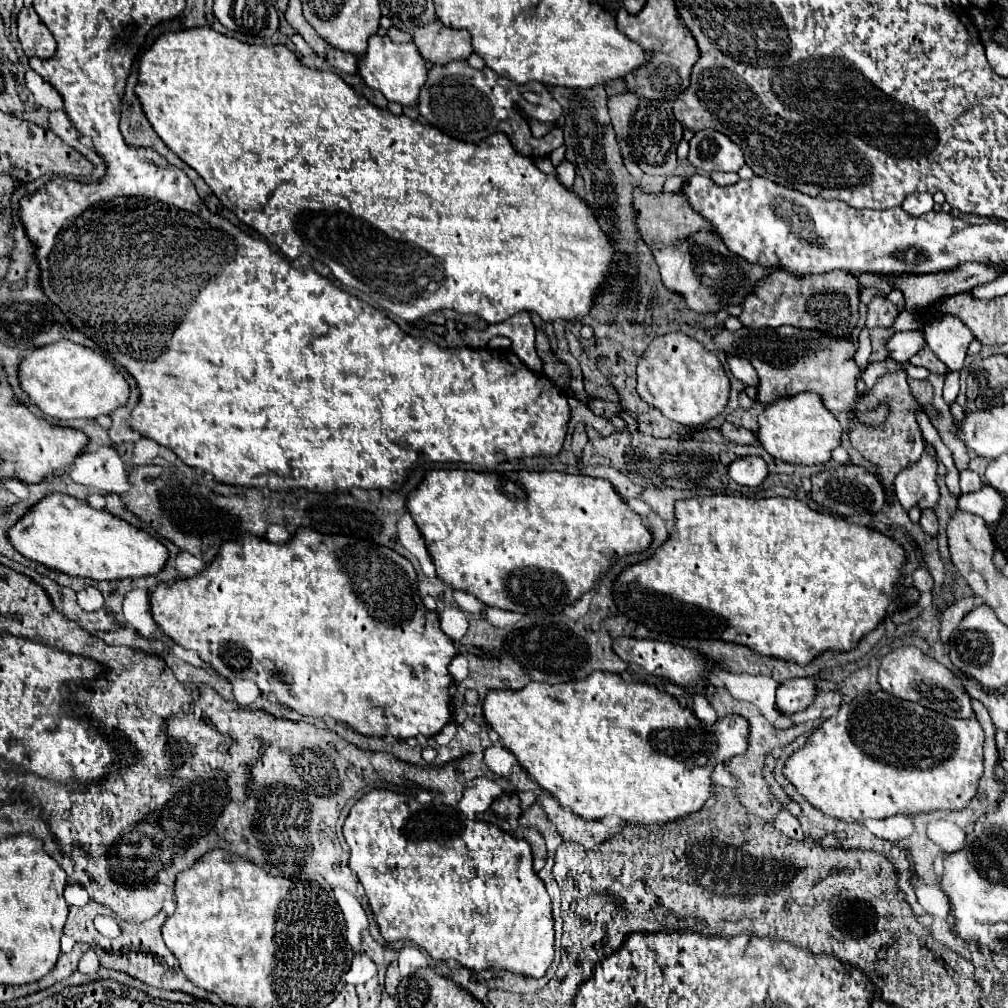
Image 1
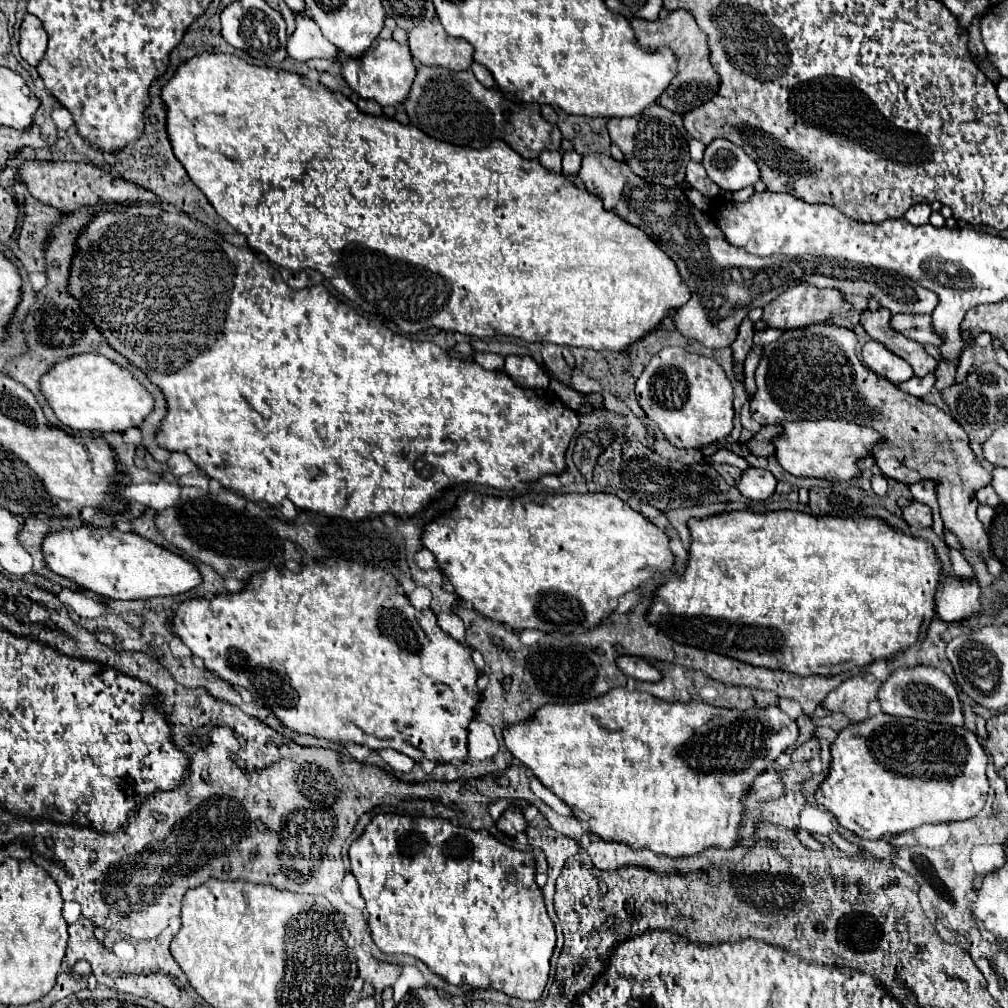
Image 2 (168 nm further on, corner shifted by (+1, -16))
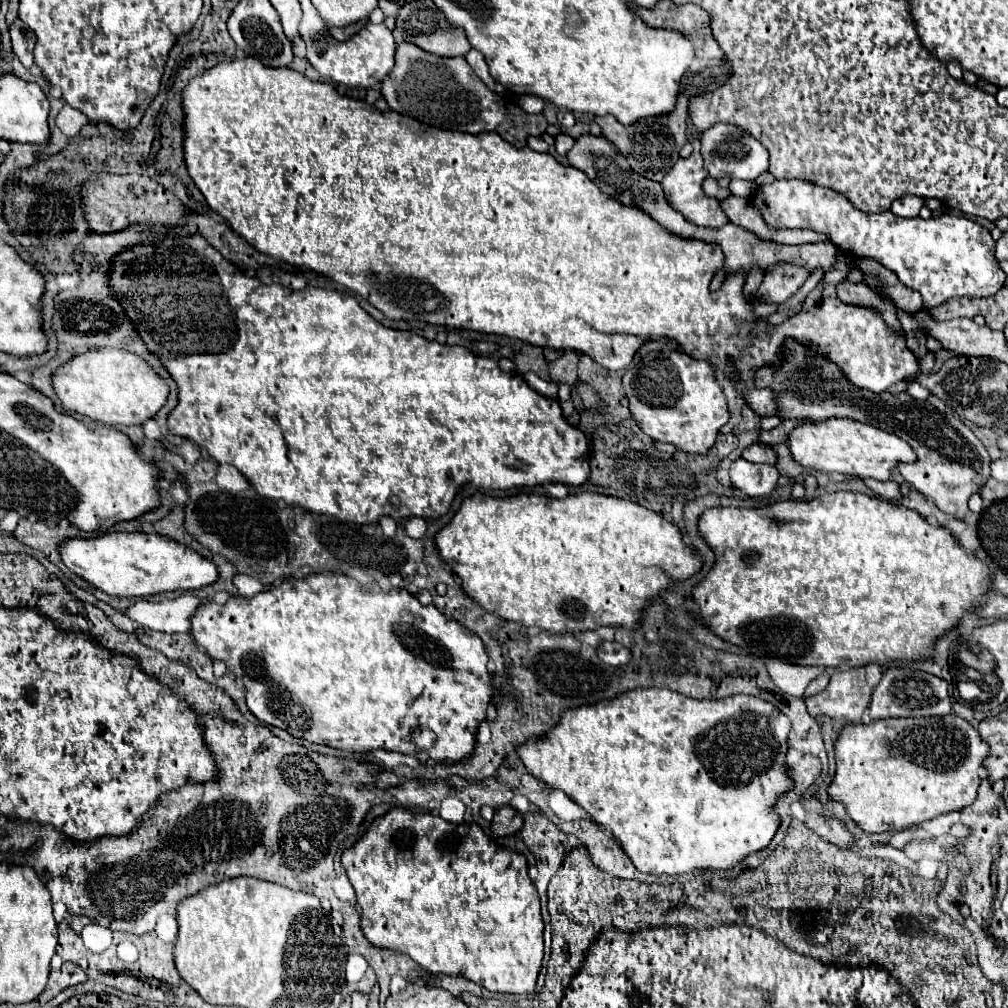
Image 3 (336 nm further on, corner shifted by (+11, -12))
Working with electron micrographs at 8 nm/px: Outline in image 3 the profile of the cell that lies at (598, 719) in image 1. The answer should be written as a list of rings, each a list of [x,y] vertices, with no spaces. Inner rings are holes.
[[[635,688],[627,690],[611,700],[599,700],[595,704],[585,704],[579,708],[565,710],[561,720],[543,736],[543,738],[529,738],[525,744],[519,744],[517,756],[525,764],[525,768],[541,782],[551,788],[563,790],[573,802],[577,802],[593,822],[601,828],[609,830],[631,858],[637,870],[649,874],[687,874],[695,868],[713,868],[713,870],[727,870],[733,868],[745,856],[763,850],[777,832],[779,818],[771,812],[773,802],[781,792],[787,792],[793,782],[785,774],[785,754],[787,754],[787,736],[791,730],[791,722],[785,714],[779,712],[771,702],[755,698],[755,696],[729,696],[719,700],[695,700],[683,694],[677,694],[667,688]]]

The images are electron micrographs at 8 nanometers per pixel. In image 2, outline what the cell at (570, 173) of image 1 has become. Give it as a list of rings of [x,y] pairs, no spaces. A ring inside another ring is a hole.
[[[571,150],[571,152],[565,152],[563,154],[563,174],[565,176],[571,176],[571,174],[577,174],[581,168],[581,154]]]

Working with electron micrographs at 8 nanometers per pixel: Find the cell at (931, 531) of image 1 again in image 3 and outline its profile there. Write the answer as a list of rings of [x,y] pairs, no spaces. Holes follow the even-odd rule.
[[[865,478],[863,480],[879,498],[887,500],[887,502],[899,502],[901,500],[901,492],[899,492],[899,484],[893,482],[893,480],[887,480],[887,482],[879,482],[879,480],[871,480],[871,478]]]

